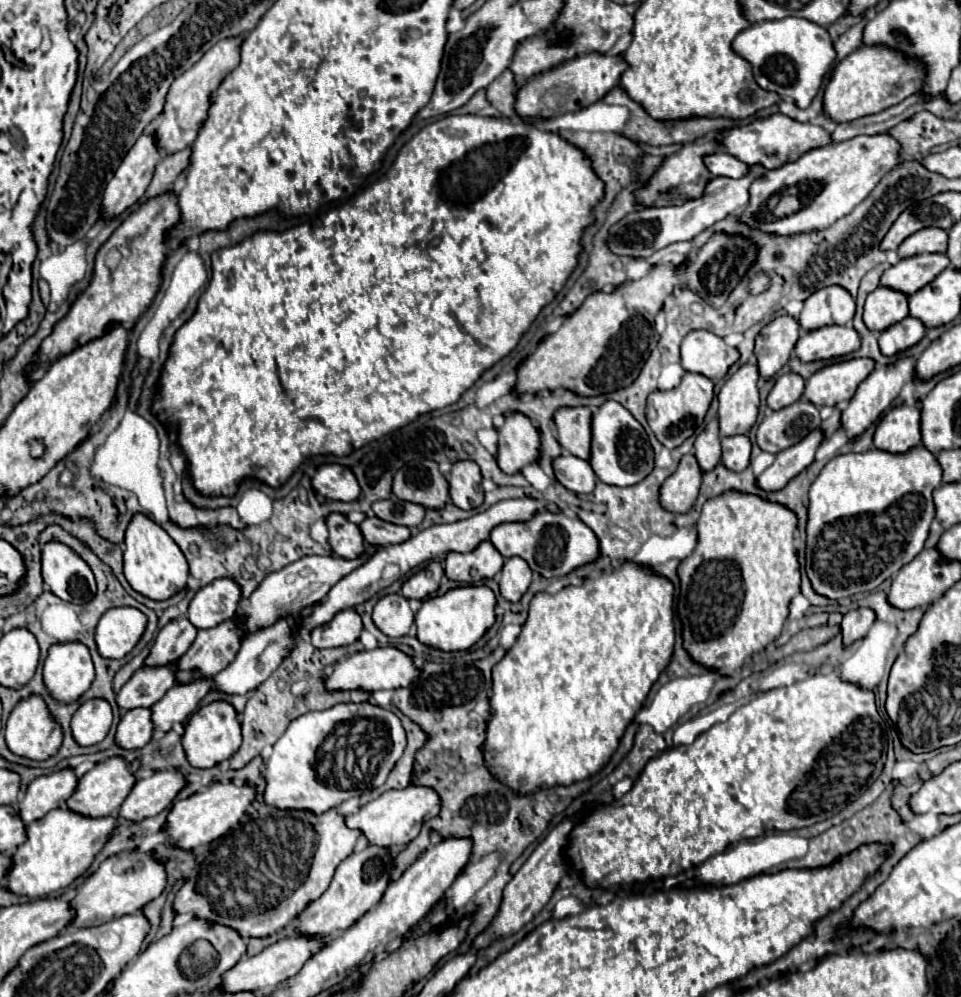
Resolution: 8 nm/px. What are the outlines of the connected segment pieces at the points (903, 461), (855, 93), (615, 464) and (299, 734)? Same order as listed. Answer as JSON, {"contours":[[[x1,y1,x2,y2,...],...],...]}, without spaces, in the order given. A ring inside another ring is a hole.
{"contours":[[[914,447,902,455,870,449,866,453,848,453,832,459,808,493,806,575,812,589,830,601,840,601,856,593,874,591,896,575,924,547,928,527,934,519,932,491,940,483,942,471,938,469,936,457,926,447]],[[862,45,854,51,854,57,842,59,824,87,824,115,834,123,854,121,866,115,880,113,892,105,898,105,918,89,918,69,906,65,898,53,886,53,886,49,870,49]],[[606,401,592,419,592,457,590,465,602,483,628,487,640,483,654,469,654,451,644,427,634,415,616,401],[612,427,612,433,610,433]],[[336,705,326,711,310,711,298,719,294,719,282,737,274,743,272,755,266,759,264,769,264,803,278,809,304,809,316,815,338,807,342,801,350,797,358,797,364,789,380,787,394,763,402,757,406,747,406,733,400,725,400,719,376,705],[336,731,336,737,344,737,344,747,352,747,356,753,356,763,362,771,360,785,356,789,344,791,340,785,328,785,318,779,316,773,316,751,324,743,324,739]]]}

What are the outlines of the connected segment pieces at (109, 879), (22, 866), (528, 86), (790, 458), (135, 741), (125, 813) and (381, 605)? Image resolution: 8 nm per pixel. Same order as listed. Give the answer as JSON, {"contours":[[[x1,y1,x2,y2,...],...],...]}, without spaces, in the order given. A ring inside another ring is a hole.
{"contours":[[[126,851,108,857,90,877,84,879,84,883,78,887,76,897,70,901,70,907,74,909,74,919,70,921,70,927,96,927,122,915,136,913,146,903,156,899,164,891,164,885,166,885,164,865,152,859,150,853]],[[52,809,46,817,42,817,42,821,34,821,30,825,26,825,26,841,10,855,12,863,8,867,6,873,6,889,14,895,24,895,30,899,36,897,46,897,52,891,64,889,68,887,76,877,80,877,92,863,94,855,104,847,104,843,108,841,112,829,114,829,116,819,114,817,104,817,104,819,92,819,92,817,84,817,78,813,70,813,70,809]],[[602,53,578,55,570,63,542,71,538,77,524,83,516,93,514,111,520,117,544,117,544,119,548,119,554,115,564,115,570,111,584,109,584,107,600,101,618,83,618,79,626,67,628,65,622,59,622,55,602,55]],[[814,431,808,437,804,437,798,445,792,445,790,449,778,453,776,461,756,477,756,487,768,493,786,487,792,477,796,477,814,461,814,453,820,443,822,443,822,433]],[[134,709,134,713,124,713,114,741,122,749,142,749,152,737,150,709]],[[158,771,148,779,136,781,130,795,118,809,118,819,130,823,140,823,146,817,154,817,168,809,178,791,186,785,182,773,178,771]],[[394,593,394,595,384,595,376,603,372,621,384,635,404,637,408,635,414,623,414,613,408,607,408,599,402,597,400,593]]]}

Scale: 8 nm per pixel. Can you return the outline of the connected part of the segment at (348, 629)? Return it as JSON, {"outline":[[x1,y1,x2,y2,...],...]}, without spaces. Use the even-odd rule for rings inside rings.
{"outline":[[350,609,350,615,346,611,338,613,330,625,324,625,322,629,314,629,312,645,318,649,330,649,330,647,340,647,340,645,350,645,360,637,362,631,362,619,360,615]]}

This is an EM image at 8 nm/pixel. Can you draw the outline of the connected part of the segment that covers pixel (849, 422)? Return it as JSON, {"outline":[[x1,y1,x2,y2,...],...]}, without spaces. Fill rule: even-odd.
{"outline":[[902,357,902,359,898,359,896,363,892,363,892,365,878,365,878,367,860,383,856,395,854,395,854,397,850,399,850,403,842,409,842,417,840,417,842,425,840,425,840,429,846,433,848,441,858,439,872,423,876,423,878,417,882,415,882,411,886,411,886,409,890,407,890,403,900,395,900,389,902,389,908,381,912,381,912,379,914,379,914,361,912,361,912,359,908,361,908,357]]}

